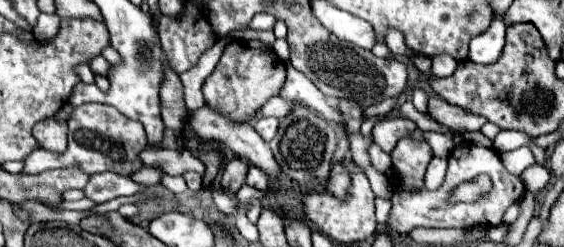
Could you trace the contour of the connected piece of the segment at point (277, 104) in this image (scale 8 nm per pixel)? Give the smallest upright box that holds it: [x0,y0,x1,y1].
[251,97,293,123]

